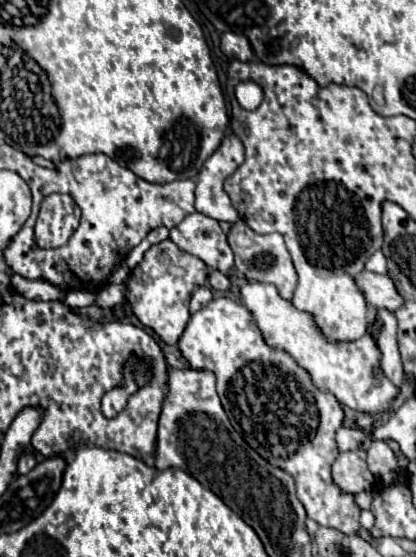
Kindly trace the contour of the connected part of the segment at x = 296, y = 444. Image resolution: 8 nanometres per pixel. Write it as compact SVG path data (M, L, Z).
M216 297L212 299L204 309L194 313L180 337L180 353L190 363L192 369L208 369L218 379L218 395L222 401L224 411L232 421L236 421L242 429L244 441L268 463L284 469L290 473L296 481L296 495L300 503L304 505L310 519L318 521L320 525L334 527L342 533L356 533L360 523L360 509L354 503L352 495L340 493L340 489L332 483L330 477L330 465L338 457L338 447L334 441L336 429L344 421L344 413L338 405L338 401L328 395L320 393L316 387L308 385L302 391L302 369L296 365L296 361L280 351L272 349L264 343L258 327L254 325L250 313L242 303L236 303L228 297Z

